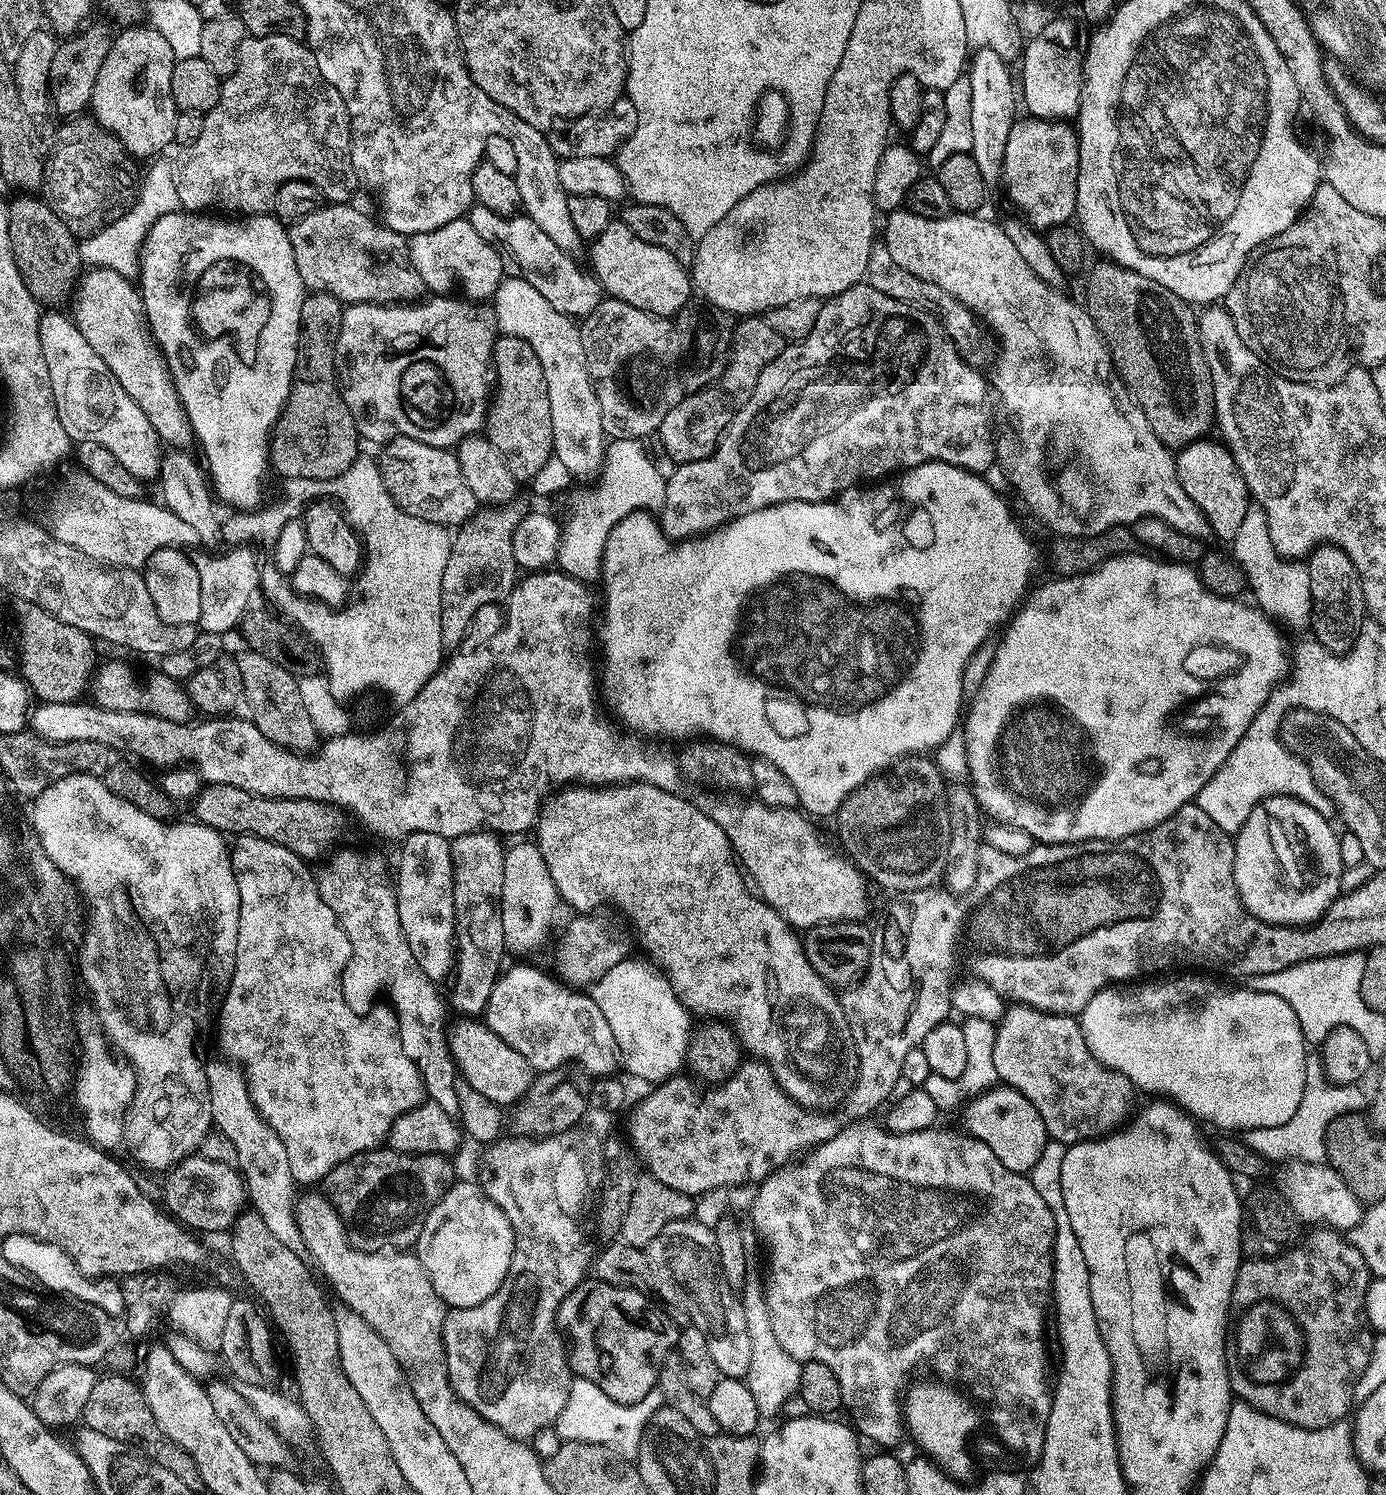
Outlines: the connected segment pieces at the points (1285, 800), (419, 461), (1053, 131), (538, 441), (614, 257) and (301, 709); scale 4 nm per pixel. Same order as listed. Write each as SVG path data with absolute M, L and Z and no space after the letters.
M1272 796L1259 801L1250 811L1250 816L1246 818L1245 824L1234 836L1236 849L1234 850L1234 882L1238 886L1238 894L1250 914L1254 914L1259 920L1264 920L1267 924L1290 924L1299 926L1301 924L1311 924L1312 921L1323 916L1324 912L1341 895L1342 889L1340 879L1344 873L1345 866L1342 857L1339 854L1340 836L1331 828L1330 820L1318 814L1318 810L1311 809L1310 806L1304 805L1302 801L1288 796Z
M401 436L383 445L381 452L384 453L378 456L380 473L394 502L406 510L406 514L435 524L461 526L477 513L477 500L466 484L455 451L426 446L424 442Z
M1017 119L1010 130L1010 138L1006 138L1002 185L1004 184L1005 190L1008 191L1009 198L1020 207L1021 214L1025 216L1023 219L1033 229L1049 230L1067 225L1076 216L1076 195L1080 173L1080 138L1077 129L1067 128L1070 126L1064 122L1025 119Z
M497 335L492 362L494 401L488 412L486 437L506 458L506 464L516 481L531 482L542 466L554 456L546 374L542 374L542 362L538 362L534 346L530 346L530 342L522 342L522 338Z
M613 219L612 224L606 226L606 230L596 240L591 241L590 248L592 248L590 271L600 283L601 289L613 300L630 302L630 306L638 306L638 310L672 318L682 310L684 304L693 299L694 285L689 269L680 264L678 258L674 258L674 254L661 250L659 246L650 246L650 242L642 242L642 238L638 238L638 234L634 234L634 230L630 230L630 226L626 226L623 219Z
M244 650L244 653L239 653L235 659L238 670L242 670L243 703L246 708L248 704L249 710L252 711L251 723L256 724L258 730L262 730L266 738L270 738L270 742L300 754L311 753L321 743L322 736L311 722L309 711L302 702L297 677L282 670L278 662L270 662L270 658L251 650Z

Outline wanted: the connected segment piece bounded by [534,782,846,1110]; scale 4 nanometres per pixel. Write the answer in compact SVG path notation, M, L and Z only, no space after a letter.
M623 782L607 786L564 786L553 791L540 806L540 815L534 825L534 843L542 850L542 859L546 861L546 870L550 870L550 878L554 878L556 895L577 913L592 914L599 904L614 900L633 920L638 940L644 943L649 952L651 963L670 982L674 994L682 1002L682 1006L692 1013L704 1018L723 1018L736 1034L745 1053L755 1059L764 1061L774 1078L786 1090L786 1094L798 1101L804 1108L824 1110L836 1096L836 1087L840 1084L840 1071L844 1068L844 1044L846 1048L846 1032L842 1027L842 1009L837 995L832 994L830 985L823 980L810 966L804 953L801 937L777 914L774 909L764 903L746 883L746 878L732 851L726 834L714 818L702 814L691 799L675 796L666 790L658 790L658 786L650 786L639 782Z

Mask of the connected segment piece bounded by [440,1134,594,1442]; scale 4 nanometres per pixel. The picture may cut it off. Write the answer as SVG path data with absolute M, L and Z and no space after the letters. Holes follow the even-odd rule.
M512 1134L509 1140L501 1138L483 1149L484 1157L480 1160L478 1183L488 1200L497 1204L504 1211L512 1227L514 1250L512 1251L510 1270L506 1270L506 1278L502 1282L502 1286L498 1286L498 1290L494 1290L494 1294L490 1294L490 1298L486 1298L486 1302L478 1302L478 1306L470 1306L469 1308L453 1308L445 1311L444 1325L440 1330L441 1340L444 1343L444 1361L448 1367L448 1385L451 1386L455 1399L466 1407L474 1409L487 1424L492 1424L498 1431L511 1436L517 1442L527 1441L529 1439L527 1436L533 1435L532 1437L535 1437L540 1434L535 1434L535 1432L540 1432L543 1428L551 1429L555 1425L556 1419L562 1414L562 1406L566 1406L566 1398L570 1394L574 1373L568 1367L568 1352L565 1341L562 1339L562 1333L556 1323L556 1315L564 1299L577 1286L584 1283L594 1264L588 1259L588 1252L572 1252L572 1200L568 1200L568 1196L572 1196L572 1192L568 1192L568 1188L564 1188L564 1156L560 1156L560 1152L556 1152L556 1148L560 1148L560 1140L550 1140L547 1136L540 1138L544 1144L528 1144L531 1136ZM540 1148L548 1148L548 1156L544 1156L544 1152L540 1152Z

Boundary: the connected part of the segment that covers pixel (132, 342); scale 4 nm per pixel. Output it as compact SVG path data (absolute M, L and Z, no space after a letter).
M89 267L87 271L74 284L76 297L72 300L72 308L70 307L72 321L78 326L78 330L82 330L82 338L90 342L90 350L94 350L94 354L98 354L102 362L106 362L110 374L118 378L118 386L122 386L122 390L126 390L126 394L130 394L130 398L138 402L138 410L146 414L146 419L150 421L150 426L154 426L161 441L171 449L187 449L188 443L191 445L194 440L192 428L188 425L184 407L176 394L176 388L172 385L172 377L166 371L163 357L146 327L144 301L140 299L137 285L129 277L114 270Z

